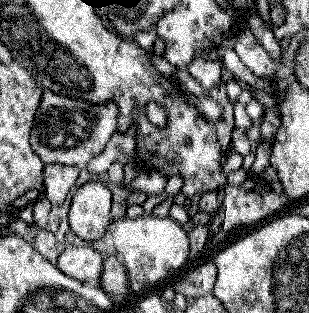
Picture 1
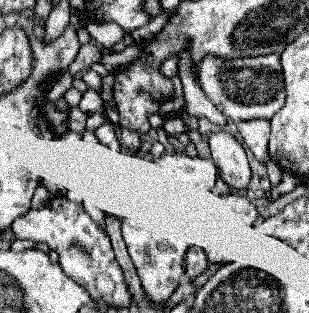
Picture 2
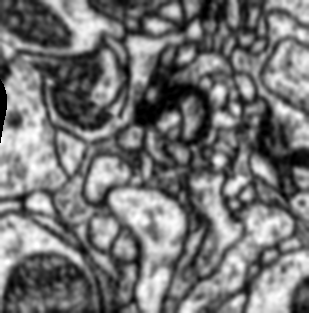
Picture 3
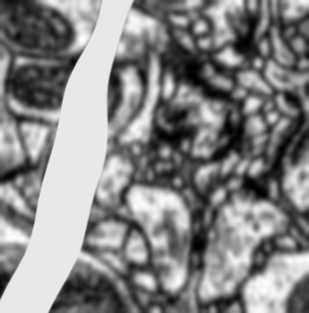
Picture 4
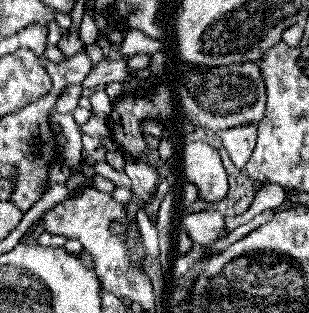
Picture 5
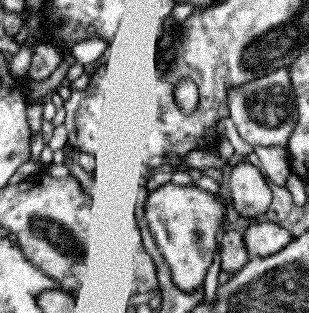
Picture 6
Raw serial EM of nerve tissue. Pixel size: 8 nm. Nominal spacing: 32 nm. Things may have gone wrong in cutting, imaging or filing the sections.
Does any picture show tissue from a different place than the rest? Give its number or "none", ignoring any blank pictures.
none

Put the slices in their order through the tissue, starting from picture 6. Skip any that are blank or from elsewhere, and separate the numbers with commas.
6, 1, 2, 4, 5, 3

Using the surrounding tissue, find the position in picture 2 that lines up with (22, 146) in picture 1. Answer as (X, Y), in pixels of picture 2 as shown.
(291, 106)

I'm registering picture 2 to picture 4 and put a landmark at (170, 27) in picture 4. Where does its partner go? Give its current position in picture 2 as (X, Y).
(180, 8)

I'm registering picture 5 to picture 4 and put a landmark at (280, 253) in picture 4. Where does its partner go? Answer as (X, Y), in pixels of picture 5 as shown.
(57, 249)

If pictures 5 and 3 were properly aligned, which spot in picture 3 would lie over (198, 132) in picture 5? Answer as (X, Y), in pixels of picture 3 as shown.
(107, 147)

